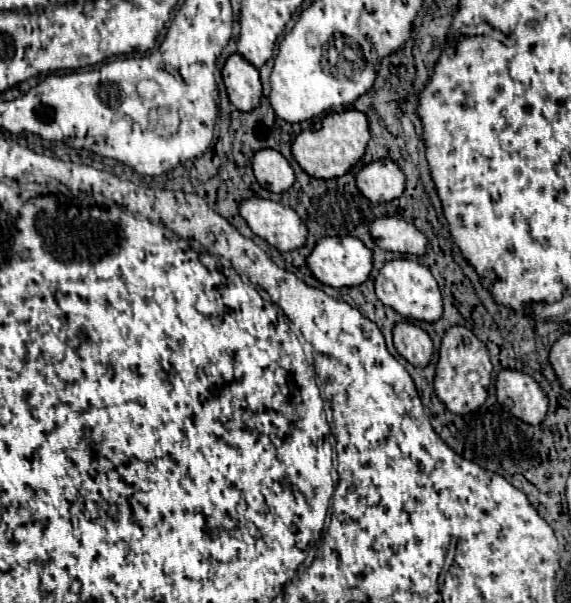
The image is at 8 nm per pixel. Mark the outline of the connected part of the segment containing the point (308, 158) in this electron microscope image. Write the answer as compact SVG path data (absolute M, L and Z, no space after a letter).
M345 110L341 114L331 112L323 120L315 122L307 130L303 130L295 138L291 152L293 152L295 162L309 176L329 180L329 178L343 176L363 156L367 140L369 140L369 122L367 122L365 114L361 114L357 110Z

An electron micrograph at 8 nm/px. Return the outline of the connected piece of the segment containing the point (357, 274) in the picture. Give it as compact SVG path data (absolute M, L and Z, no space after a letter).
M353 236L343 238L321 238L317 240L313 252L307 256L307 268L311 274L327 286L343 288L343 286L359 286L367 280L371 272L371 250Z

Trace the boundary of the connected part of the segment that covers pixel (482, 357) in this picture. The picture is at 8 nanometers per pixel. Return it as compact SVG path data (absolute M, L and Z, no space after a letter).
M451 326L439 348L439 362L435 368L435 394L453 414L475 412L487 398L487 388L491 384L491 362L485 344L465 326Z

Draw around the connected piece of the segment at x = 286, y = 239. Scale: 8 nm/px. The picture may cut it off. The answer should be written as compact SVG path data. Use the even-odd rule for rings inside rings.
M247 198L241 200L239 214L259 238L267 240L281 252L305 244L307 230L291 208L263 198Z

